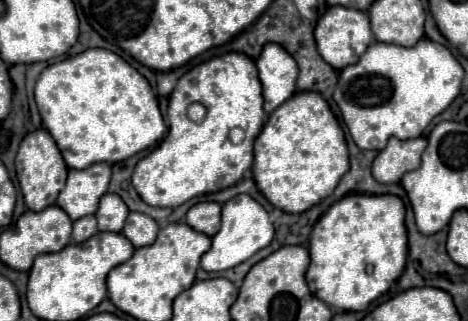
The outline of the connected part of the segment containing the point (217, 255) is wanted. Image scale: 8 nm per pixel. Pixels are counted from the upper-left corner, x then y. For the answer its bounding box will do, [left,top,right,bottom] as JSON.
[201,194,275,272]

